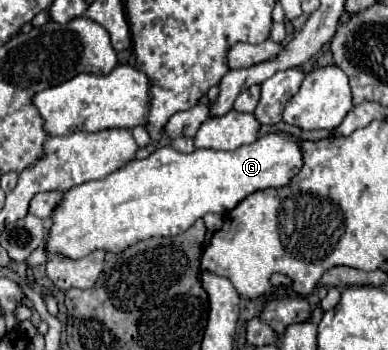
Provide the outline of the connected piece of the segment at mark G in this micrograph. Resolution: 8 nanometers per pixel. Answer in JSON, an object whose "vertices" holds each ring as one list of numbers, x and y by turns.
{"vertices":[[279,130,279,132,263,134,253,144,239,146,233,152,197,148,191,154,183,154,173,150,171,146,157,148,145,160,133,160,103,180,85,182,65,192,63,202,51,216,53,226,45,240,47,250,77,260,97,248,103,248,107,252,121,252,139,240,147,240,153,236,177,236,187,228,191,228,193,222,203,218,207,212,227,214,241,200,245,200,249,194,257,190,287,186,289,180,297,176,299,170,303,168,301,142,303,142,301,136]]}

